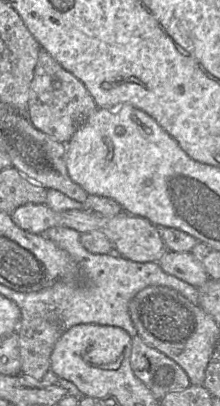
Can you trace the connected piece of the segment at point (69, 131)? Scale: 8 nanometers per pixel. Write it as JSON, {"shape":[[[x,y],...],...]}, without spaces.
{"shape":[[[41,48],[34,68],[27,107],[27,118],[33,126],[52,139],[67,144],[97,108],[99,107],[82,82]]]}

